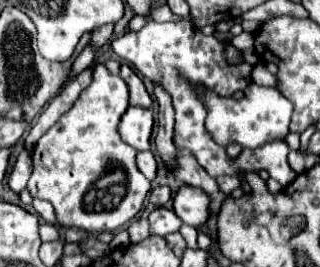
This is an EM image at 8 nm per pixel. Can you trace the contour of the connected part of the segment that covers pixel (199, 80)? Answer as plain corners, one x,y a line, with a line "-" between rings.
149,20
147,26
143,26
139,32
127,32
121,38
113,40
111,48
121,60
127,60
145,78
149,78
155,84
161,84
165,92
169,92
175,108
175,136
173,136
175,146
187,148
209,176
213,178
221,174
241,176
247,172
267,170
269,176
277,180
281,186
287,186
289,182
293,182
297,174
287,164
289,148
285,140
273,140
273,144
263,144
261,148
255,148
255,150
241,150
237,158
229,158
225,148
219,146
203,126
207,108
199,96
199,90
197,90
199,86
223,98
229,98
233,92
245,90
247,84
253,82
253,76
251,76
253,66
245,62
241,50
235,48
231,42
201,34
201,30
193,28
189,20
165,22
165,24
157,24

